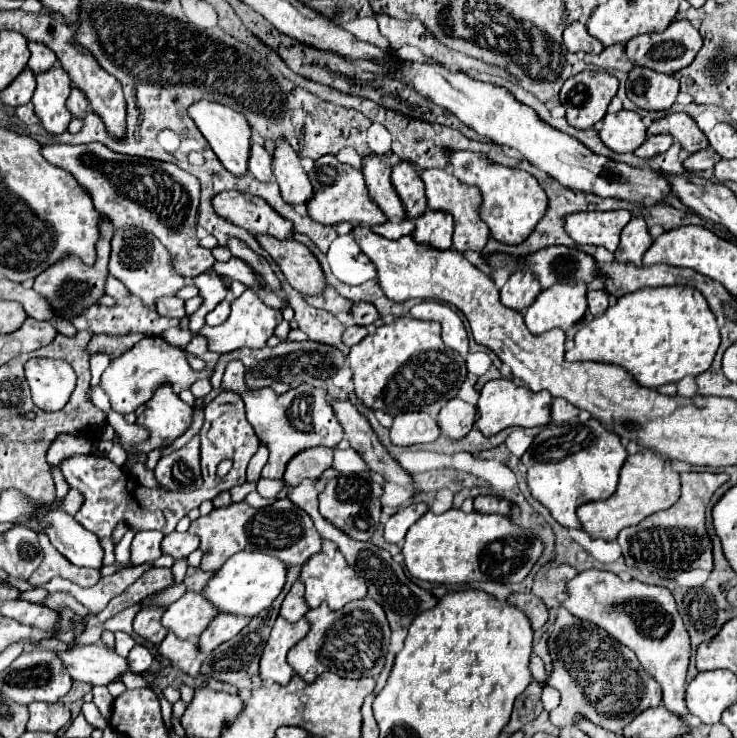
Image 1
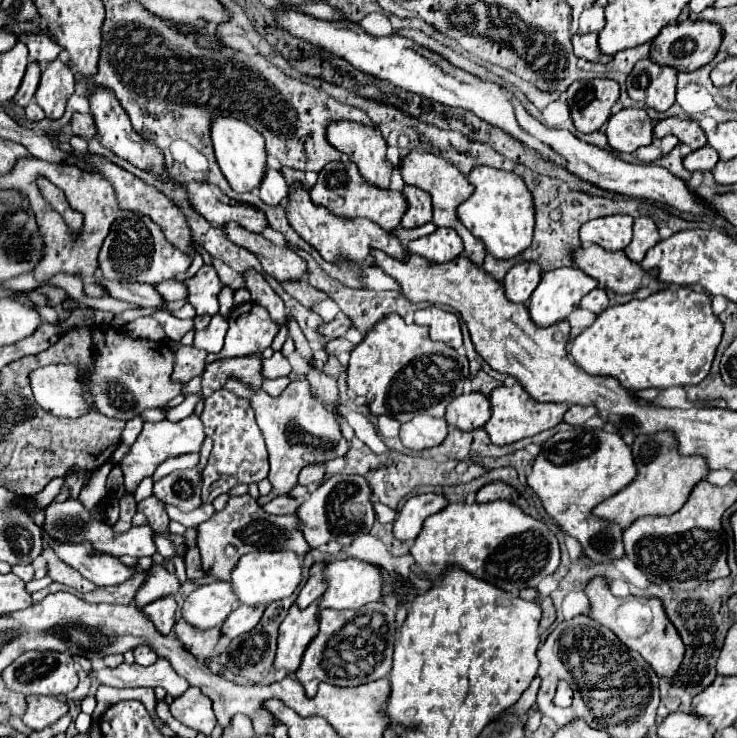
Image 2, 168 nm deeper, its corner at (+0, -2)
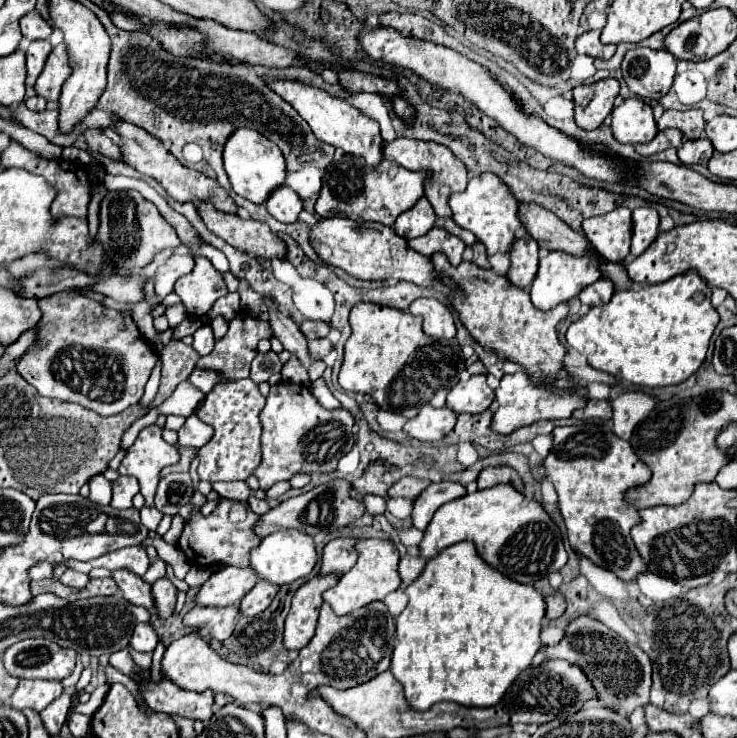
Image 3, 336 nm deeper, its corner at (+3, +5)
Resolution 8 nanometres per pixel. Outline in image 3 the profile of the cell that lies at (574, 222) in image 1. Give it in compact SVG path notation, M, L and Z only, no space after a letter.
M625 206L615 208L609 214L587 218L583 232L591 246L611 262L619 262L629 254L631 242L631 210Z

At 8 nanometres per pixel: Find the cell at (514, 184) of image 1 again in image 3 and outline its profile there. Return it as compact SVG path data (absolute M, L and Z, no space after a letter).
M491 172L471 178L465 192L453 194L449 198L449 206L453 210L453 220L461 228L471 230L477 236L477 240L481 240L485 244L489 256L509 252L509 248L515 240L515 232L523 226L521 218L519 218L517 198L511 194L511 188L497 174L491 174Z

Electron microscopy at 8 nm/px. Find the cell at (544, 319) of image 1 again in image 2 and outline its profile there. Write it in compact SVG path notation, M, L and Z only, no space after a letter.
M576 267L552 269L552 271L548 271L548 273L542 275L540 285L536 287L536 291L534 291L532 297L530 297L530 307L528 307L528 309L530 309L530 315L532 315L534 323L540 325L540 327L554 325L554 323L566 319L566 317L572 313L574 305L578 307L580 299L582 299L586 293L590 293L592 289L596 289L596 287L598 287L598 281L594 281L592 277L588 277L584 271L580 271L580 269L576 269Z

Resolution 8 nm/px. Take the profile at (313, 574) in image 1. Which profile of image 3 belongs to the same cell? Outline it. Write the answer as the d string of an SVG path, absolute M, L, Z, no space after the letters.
M375 538L359 540L359 546L355 546L355 550L359 550L359 558L357 558L355 566L347 574L343 574L333 588L329 588L323 594L323 600L329 602L333 612L339 616L349 614L361 606L367 606L369 602L383 600L389 592L397 590L401 584L401 578L397 572L399 552L389 540L375 540Z

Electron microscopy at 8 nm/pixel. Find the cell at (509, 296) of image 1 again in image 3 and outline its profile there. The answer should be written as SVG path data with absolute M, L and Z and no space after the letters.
M523 236L519 240L515 240L509 258L511 258L511 266L507 272L507 278L511 280L513 286L517 288L531 288L537 268L539 268L539 246L531 236Z

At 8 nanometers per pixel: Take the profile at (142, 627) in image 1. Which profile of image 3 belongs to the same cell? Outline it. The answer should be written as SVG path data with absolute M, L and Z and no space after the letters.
M161 578L153 584L153 600L155 600L155 610L159 618L167 620L173 614L175 596L177 596L177 588L171 584L169 578Z

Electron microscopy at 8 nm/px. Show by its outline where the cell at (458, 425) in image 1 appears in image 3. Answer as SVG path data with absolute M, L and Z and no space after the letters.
M471 376L447 394L447 408L455 414L481 414L491 406L493 398L493 390L487 386L485 376Z

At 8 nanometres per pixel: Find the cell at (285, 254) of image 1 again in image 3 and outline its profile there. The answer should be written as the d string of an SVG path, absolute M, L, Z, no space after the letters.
M201 204L197 210L205 226L237 250L243 250L263 260L287 256L285 242L277 234L273 234L265 224L255 220L243 220L235 214L219 212L211 204Z

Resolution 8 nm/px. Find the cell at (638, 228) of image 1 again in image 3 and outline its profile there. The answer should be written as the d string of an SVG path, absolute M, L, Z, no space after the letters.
M637 208L633 210L633 238L631 238L631 252L625 262L637 258L645 252L645 248L657 238L659 234L659 216L653 208Z

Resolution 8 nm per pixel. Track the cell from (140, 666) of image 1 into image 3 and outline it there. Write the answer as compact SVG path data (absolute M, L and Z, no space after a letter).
M137 624L133 638L131 638L131 646L137 652L153 652L157 646L157 632L149 626L149 624Z

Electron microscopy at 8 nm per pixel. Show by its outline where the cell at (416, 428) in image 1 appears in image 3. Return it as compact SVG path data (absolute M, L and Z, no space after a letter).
M423 406L423 410L405 422L403 430L407 436L417 438L421 442L437 442L443 436L447 436L451 432L451 428L455 426L457 416L453 414L453 410L449 408L431 408L431 406Z

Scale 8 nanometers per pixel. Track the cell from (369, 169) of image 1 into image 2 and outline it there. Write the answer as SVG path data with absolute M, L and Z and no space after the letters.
M346 119L332 121L326 127L326 139L330 141L330 145L334 149L338 149L340 153L346 153L350 157L350 161L354 161L358 165L358 169L366 181L370 181L372 185L384 187L384 189L390 185L390 175L392 175L394 167L386 157L386 141L376 127L368 127L368 125L346 121Z

